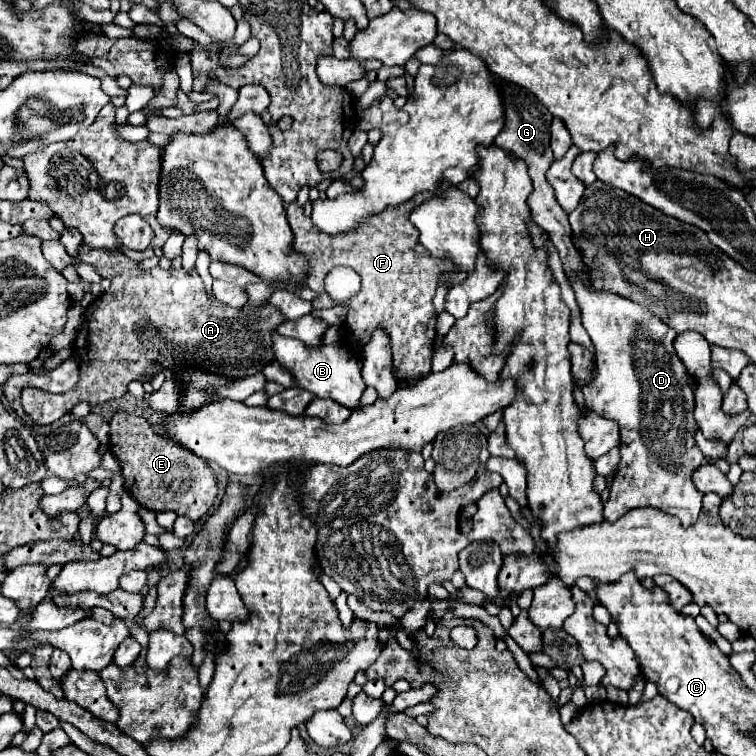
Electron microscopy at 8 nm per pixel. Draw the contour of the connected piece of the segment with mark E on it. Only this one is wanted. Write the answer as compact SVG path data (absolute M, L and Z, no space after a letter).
M117 412L109 420L109 428L109 450L121 462L125 490L143 508L153 506L149 510L155 512L173 510L193 522L201 520L209 512L217 496L217 476L201 458L181 446L175 446L169 438L159 436L141 416Z

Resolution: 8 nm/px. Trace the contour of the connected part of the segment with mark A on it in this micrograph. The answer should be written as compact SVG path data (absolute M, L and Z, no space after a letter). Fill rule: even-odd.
M85 244L79 246L79 260L91 264L103 278L109 278L111 285L85 310L85 320L73 342L73 352L81 360L81 382L75 390L65 394L31 394L31 388L25 388L21 392L23 410L35 424L51 424L79 402L97 406L121 398L131 380L139 380L141 376L151 380L159 372L151 366L153 360L171 370L185 362L197 362L211 372L221 372L231 378L261 372L273 360L269 336L285 318L271 304L263 306L255 318L247 318L243 310L233 310L209 298L195 270L191 274L185 274L183 268L153 268L143 272L117 250L91 250ZM95 362L103 362L103 366L95 366Z

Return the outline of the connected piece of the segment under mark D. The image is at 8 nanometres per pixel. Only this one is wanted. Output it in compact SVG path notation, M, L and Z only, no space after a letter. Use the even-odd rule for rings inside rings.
M571 280L571 286L575 290L575 296L577 296L577 304L581 308L581 320L583 320L583 326L587 330L587 334L591 336L593 344L595 344L595 350L597 350L597 378L591 382L591 384L585 384L583 386L583 396L585 396L585 406L589 406L593 412L609 420L615 420L621 428L621 462L619 462L619 470L613 478L613 484L607 486L605 478L597 475L595 478L595 490L597 492L603 492L605 488L609 488L609 500L605 502L605 518L609 522L617 522L621 516L625 516L629 510L635 510L635 508L645 508L645 506L651 506L651 508L657 508L665 514L671 514L671 516L677 516L681 520L683 526L691 526L697 522L697 516L699 516L699 510L701 510L701 500L703 500L703 494L695 488L695 484L691 482L691 470L695 470L695 466L701 466L701 460L703 460L703 454L701 450L697 448L695 440L693 440L693 434L697 432L697 426L695 426L695 418L693 418L693 408L695 408L695 400L693 400L693 392L687 384L687 378L685 378L685 366L683 362L679 360L679 356L675 354L673 350L673 340L675 340L675 330L671 330L665 322L661 322L659 318L655 318L653 314L647 314L647 310L643 310L641 304L635 304L633 300L627 300L623 296L617 296L617 294L595 294L595 290L591 288L585 288L583 284L579 284L579 280ZM673 438L673 448L679 448L679 466L663 466L659 462L659 458L655 454L661 454L661 446L665 446L665 440L669 444L669 440Z

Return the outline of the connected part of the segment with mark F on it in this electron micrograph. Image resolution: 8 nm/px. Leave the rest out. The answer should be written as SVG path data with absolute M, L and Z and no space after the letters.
M427 192L415 194L411 202L405 202L403 208L399 210L385 210L379 214L379 218L371 218L371 222L363 222L359 230L353 230L351 234L341 234L341 238L327 238L321 230L315 230L311 219L305 215L303 208L294 200L287 208L286 215L291 230L293 230L293 248L297 254L303 254L307 258L307 276L301 280L305 286L309 286L313 292L317 292L317 298L313 302L321 302L327 298L323 290L323 278L327 272L335 266L351 266L359 276L361 276L361 292L347 300L347 322L343 324L343 342L349 346L349 350L357 356L361 356L363 346L371 340L371 334L381 328L389 334L391 338L391 350L393 350L393 374L399 386L413 386L421 378L425 378L431 372L431 358L433 358L433 342L435 342L435 308L433 308L433 296L437 288L437 278L441 272L453 272L447 262L439 262L437 258L431 258L427 250L419 244L417 236L419 232L415 226L409 222L409 214L413 212L411 208L421 206L427 202L431 196Z

